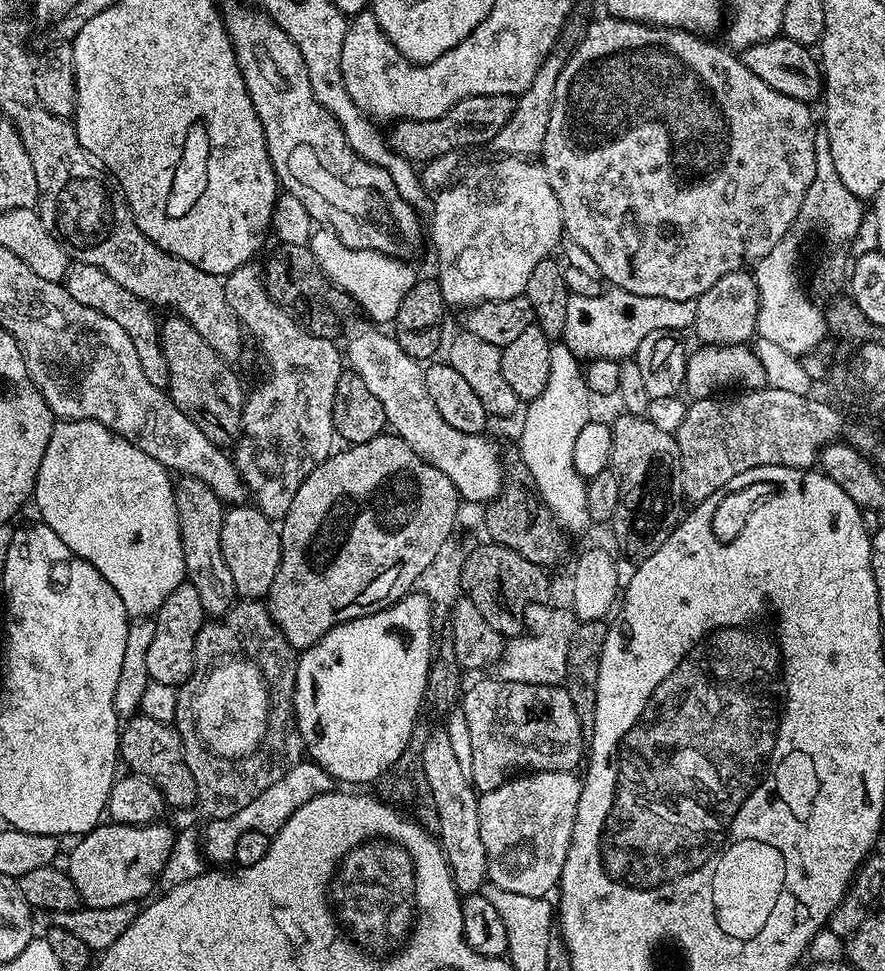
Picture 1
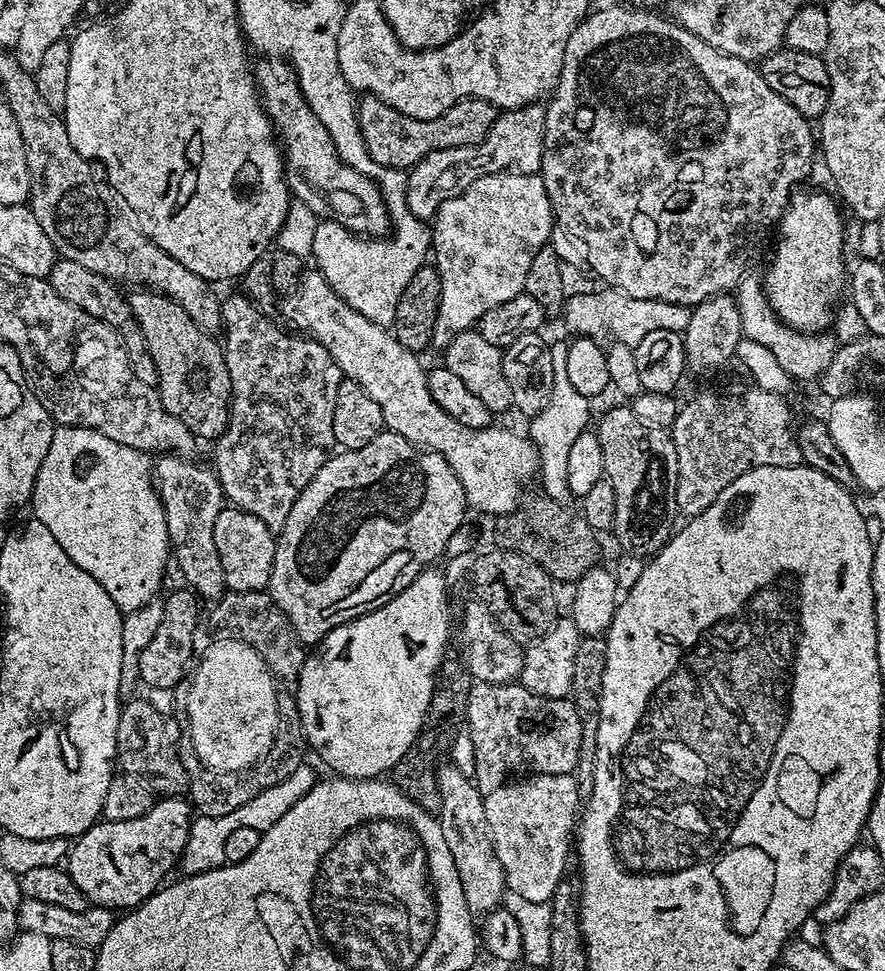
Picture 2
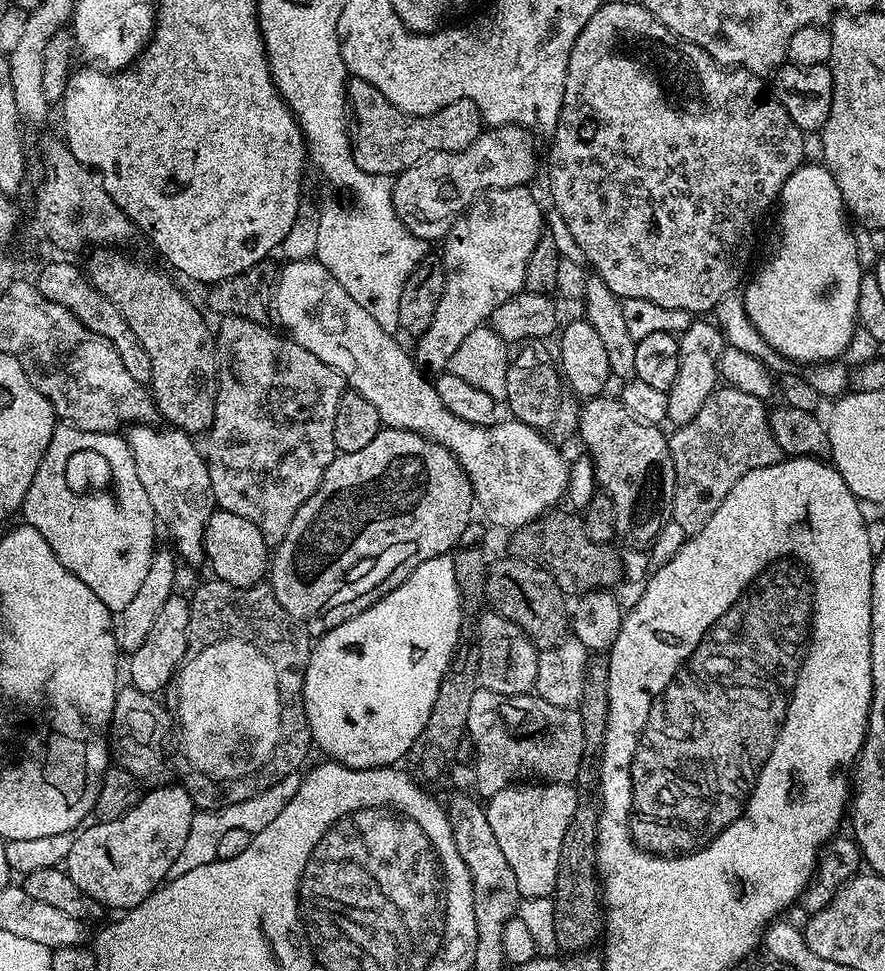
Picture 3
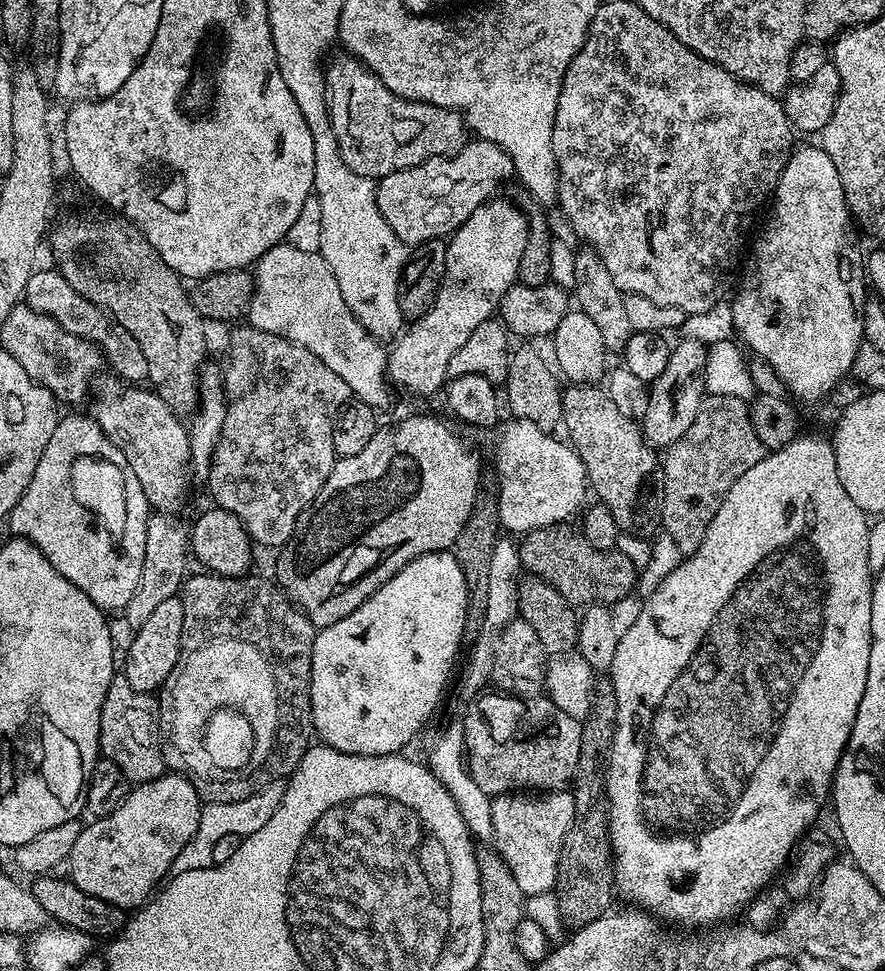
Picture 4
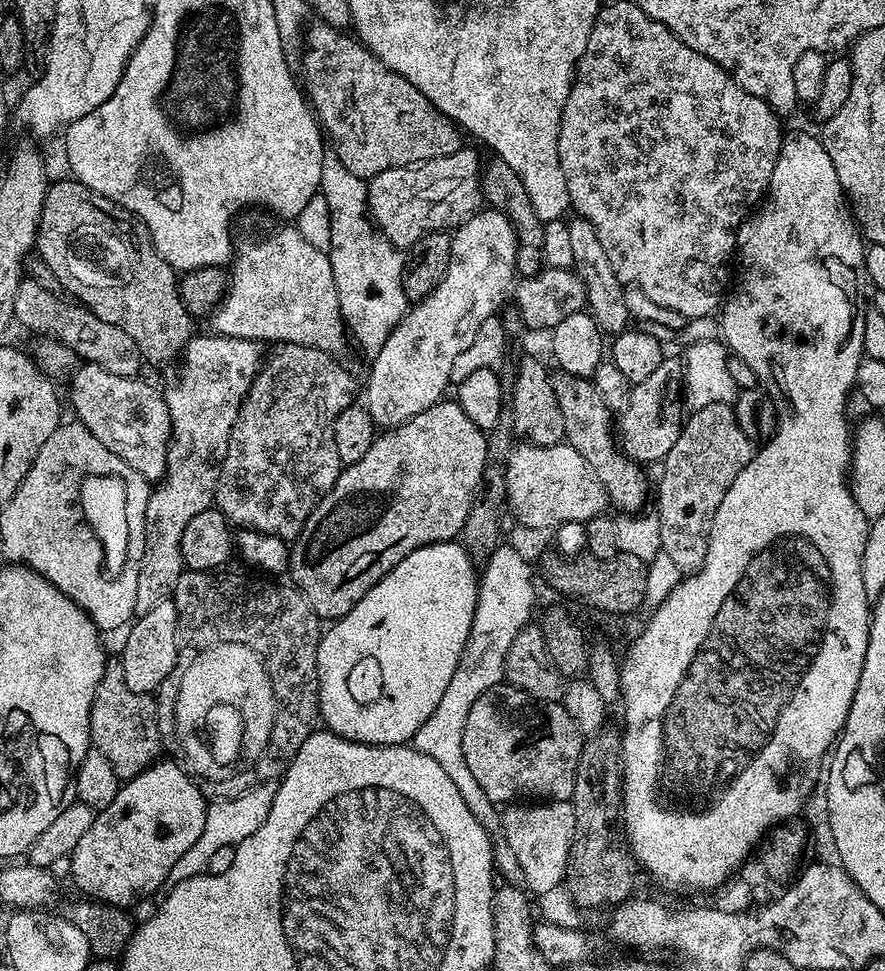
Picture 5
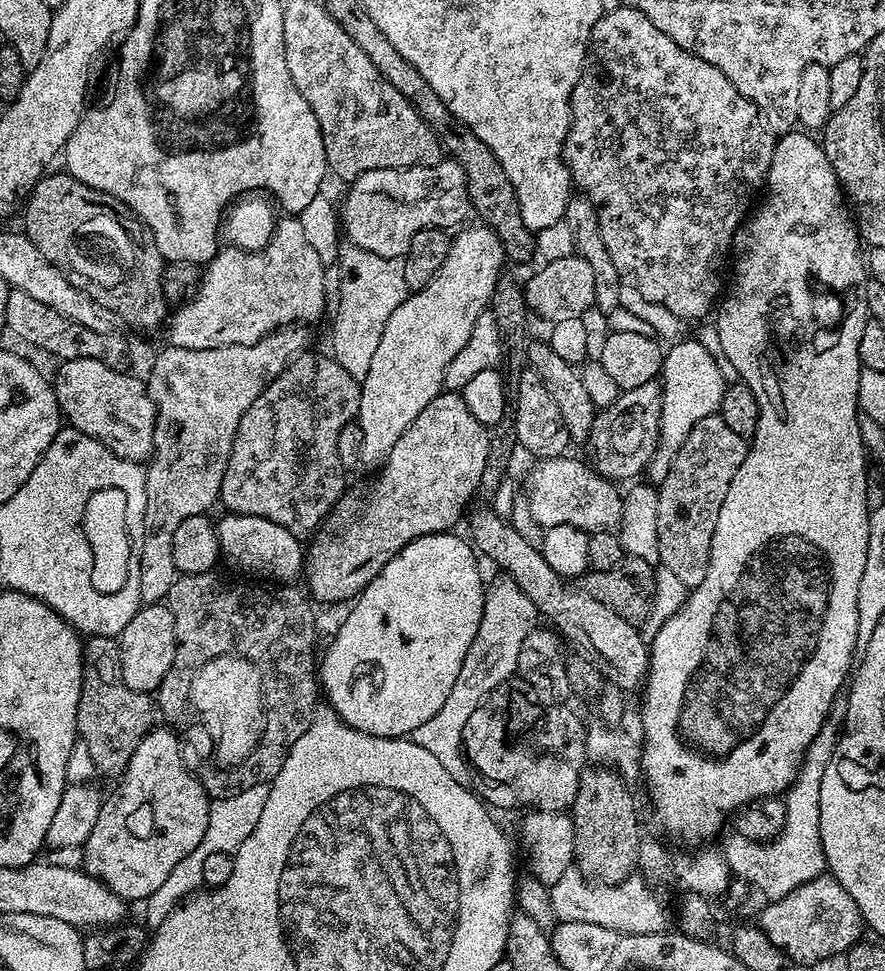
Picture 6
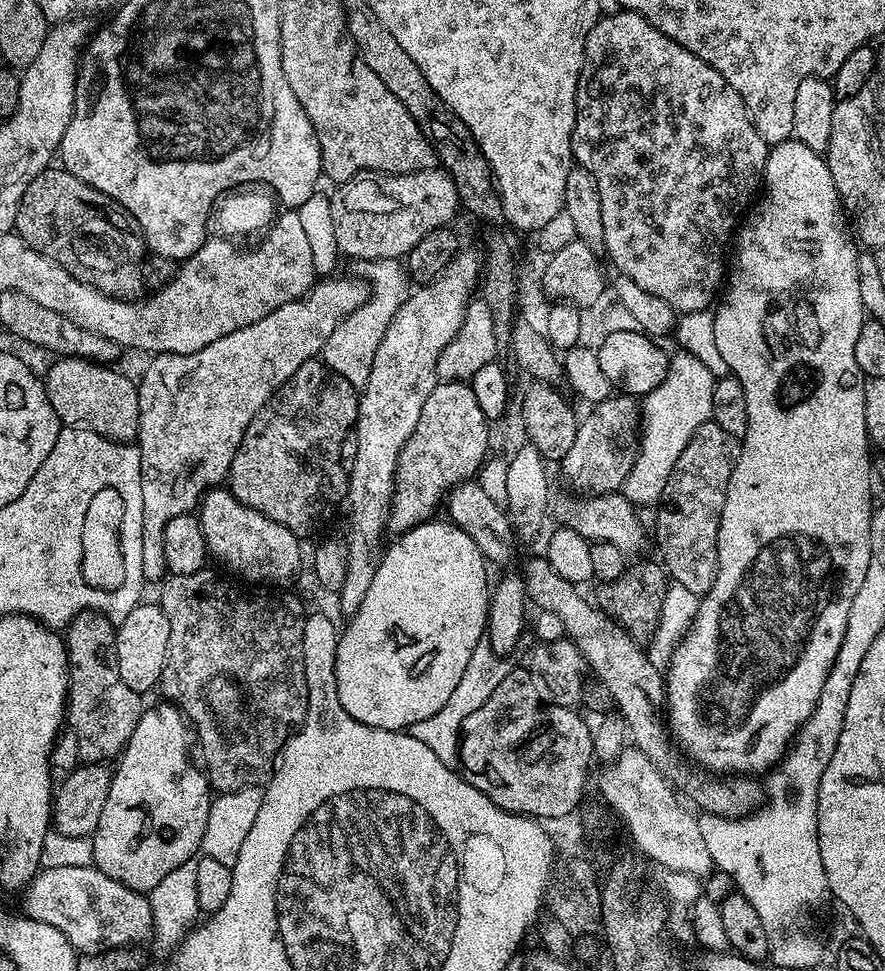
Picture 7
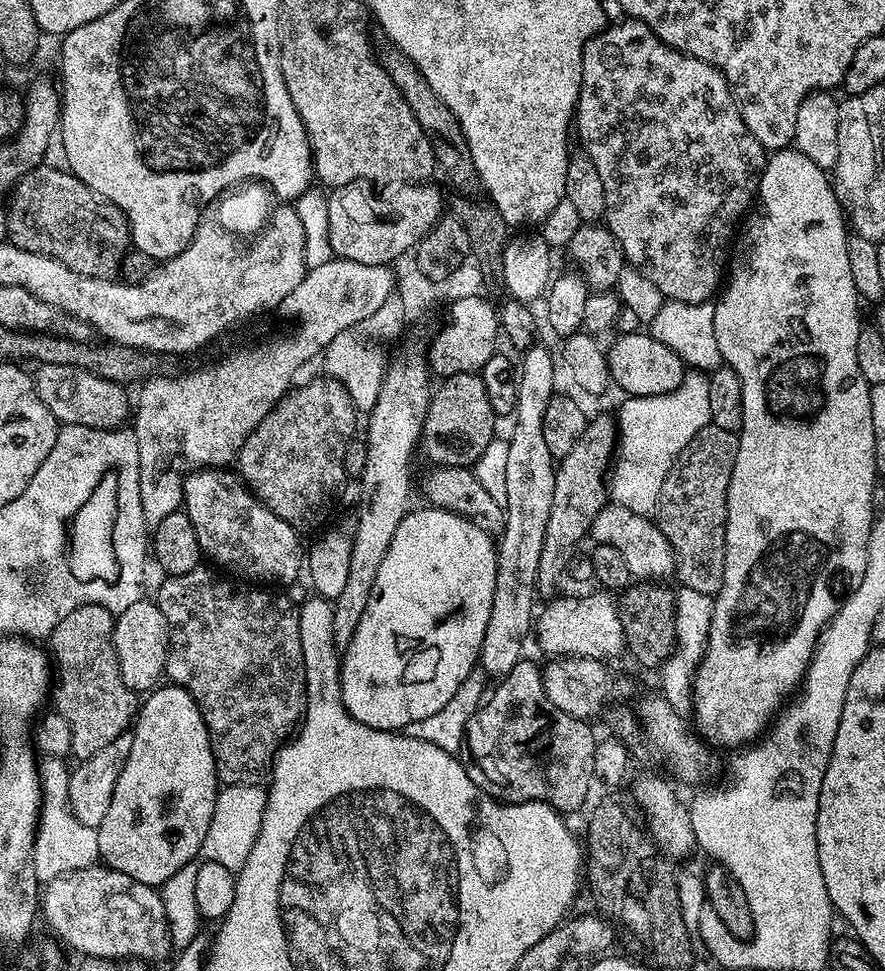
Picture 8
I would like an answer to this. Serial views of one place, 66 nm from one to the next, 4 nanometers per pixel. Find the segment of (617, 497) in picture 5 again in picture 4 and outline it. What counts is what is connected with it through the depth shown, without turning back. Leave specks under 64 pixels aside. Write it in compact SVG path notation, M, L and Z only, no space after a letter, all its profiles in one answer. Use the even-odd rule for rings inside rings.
M574 384L563 389L562 428L568 431L567 439L572 449L582 458L584 469L588 475L591 491L596 492L595 499L605 504L614 514L614 522L618 522L621 533L629 536L648 538L661 527L662 502L664 501L664 474L662 460L657 449L644 439L641 425L633 417L622 414L618 406L608 396L603 387L590 384Z

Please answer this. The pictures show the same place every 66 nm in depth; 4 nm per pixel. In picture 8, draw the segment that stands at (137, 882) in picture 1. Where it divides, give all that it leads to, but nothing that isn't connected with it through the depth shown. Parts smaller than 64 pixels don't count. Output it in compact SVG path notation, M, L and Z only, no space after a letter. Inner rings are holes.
M164 687L147 693L145 700L148 701L139 705L131 729L130 758L126 758L126 766L122 766L122 774L118 774L110 810L96 829L100 860L107 867L153 886L174 878L182 866L193 863L200 856L202 842L206 842L206 830L212 828L211 818L216 813L218 793L216 759L204 713L200 711L196 699L184 688Z

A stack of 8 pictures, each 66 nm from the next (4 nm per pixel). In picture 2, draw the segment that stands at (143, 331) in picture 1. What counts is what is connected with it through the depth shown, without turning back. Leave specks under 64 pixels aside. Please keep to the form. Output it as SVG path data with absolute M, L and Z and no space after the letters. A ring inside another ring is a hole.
M63 258L57 259L52 273L46 279L56 293L66 298L66 302L74 302L74 306L86 310L86 314L106 322L115 332L120 333L124 338L124 345L128 348L130 366L134 374L141 382L146 382L146 386L156 388L158 370L154 366L154 358L150 358L150 354L145 351L143 335L139 325L132 318L132 308L128 305L125 293L120 293L116 289L119 287L113 281L94 270L86 270L86 266L81 266L78 262L70 262Z

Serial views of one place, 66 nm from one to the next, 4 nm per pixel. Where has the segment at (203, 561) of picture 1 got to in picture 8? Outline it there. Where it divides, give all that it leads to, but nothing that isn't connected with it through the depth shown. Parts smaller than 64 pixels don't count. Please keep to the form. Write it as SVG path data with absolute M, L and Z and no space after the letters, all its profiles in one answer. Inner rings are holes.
M42 364L35 369L34 383L38 398L54 414L61 424L81 424L91 428L118 428L130 416L130 400L125 385L115 384L106 378L98 378L81 368L74 366L58 366L57 364Z

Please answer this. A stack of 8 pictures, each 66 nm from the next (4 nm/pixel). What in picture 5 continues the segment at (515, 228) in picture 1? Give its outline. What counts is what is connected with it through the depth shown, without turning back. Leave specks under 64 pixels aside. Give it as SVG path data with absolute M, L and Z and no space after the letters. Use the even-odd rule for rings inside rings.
M491 206L478 210L459 225L451 233L451 237L450 262L446 266L446 274L442 282L438 282L436 289L427 298L409 307L396 329L390 334L390 338L386 338L386 346L382 346L377 356L371 357L372 369L368 372L368 389L365 392L363 389L362 400L372 420L381 429L394 428L397 424L414 418L414 414L422 414L422 410L445 399L447 392L444 391L447 388L449 391L452 384L450 370L454 367L458 354L462 354L462 350L466 350L470 347L470 342L474 342L474 334L478 334L478 326L482 326L486 318L497 315L501 311L500 303L503 302L507 292L509 295L517 279L516 231L509 222L506 212Z

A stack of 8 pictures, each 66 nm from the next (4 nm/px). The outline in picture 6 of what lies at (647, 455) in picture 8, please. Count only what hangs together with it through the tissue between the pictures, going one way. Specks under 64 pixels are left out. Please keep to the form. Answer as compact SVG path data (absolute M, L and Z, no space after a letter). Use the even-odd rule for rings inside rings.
M685 338L673 343L663 353L660 441L646 469L646 476L653 480L653 485L659 486L664 481L672 459L676 457L682 442L686 442L686 434L694 430L696 423L702 418L719 413L725 387L726 381L722 370L718 370L718 362L714 362L710 350L706 350L699 339Z

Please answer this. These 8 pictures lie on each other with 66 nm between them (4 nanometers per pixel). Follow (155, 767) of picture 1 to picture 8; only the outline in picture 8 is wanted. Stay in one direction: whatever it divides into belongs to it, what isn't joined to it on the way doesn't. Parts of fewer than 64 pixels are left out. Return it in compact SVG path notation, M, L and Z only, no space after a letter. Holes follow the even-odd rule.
M86 604L84 606L78 606L76 610L70 610L70 614L66 614L66 618L62 618L62 622L56 624L56 628L52 631L50 637L50 643L52 643L50 656L54 661L54 700L56 696L56 705L54 705L54 708L55 711L58 712L62 718L66 718L66 721L70 724L71 755L73 757L76 756L75 759L77 761L85 760L94 754L98 754L98 750L102 750L102 746L110 746L110 742L114 742L114 738L118 738L123 732L129 731L130 725L133 723L138 711L137 693L130 691L126 686L126 682L122 682L122 674L120 673L118 658L116 657L116 647L112 641L112 632L114 629L116 629L116 622L113 612L97 604Z

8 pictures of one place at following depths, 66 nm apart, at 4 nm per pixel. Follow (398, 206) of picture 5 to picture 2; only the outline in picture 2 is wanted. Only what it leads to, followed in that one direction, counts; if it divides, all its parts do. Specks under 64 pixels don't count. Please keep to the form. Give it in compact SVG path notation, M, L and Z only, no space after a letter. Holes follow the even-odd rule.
M540 102L501 111L481 144L458 146L450 150L434 150L434 154L426 154L426 158L419 160L408 172L406 202L410 211L419 220L428 222L435 217L442 202L462 194L466 186L478 182L478 178L486 174L498 174L509 170L539 173L546 134L545 111L545 105Z

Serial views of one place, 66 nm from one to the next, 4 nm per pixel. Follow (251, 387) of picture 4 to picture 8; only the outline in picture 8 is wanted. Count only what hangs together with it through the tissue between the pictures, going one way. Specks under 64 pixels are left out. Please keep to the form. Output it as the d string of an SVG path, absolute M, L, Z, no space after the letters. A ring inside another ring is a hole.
M323 378L309 384L293 387L288 395L281 398L276 407L258 422L258 426L246 438L246 442L234 461L238 475L260 501L278 517L282 518L297 532L320 527L335 508L336 495L349 483L344 469L348 443L356 435L358 410L348 397L348 391L337 380Z

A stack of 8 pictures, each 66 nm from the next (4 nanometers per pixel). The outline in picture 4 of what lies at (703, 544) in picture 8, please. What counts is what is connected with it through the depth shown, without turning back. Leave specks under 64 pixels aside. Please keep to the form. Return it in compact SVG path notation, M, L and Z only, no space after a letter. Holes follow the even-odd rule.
M708 396L705 399L690 430L686 430L686 434L682 434L682 438L670 445L662 456L664 501L660 519L663 531L674 538L674 542L678 542L678 550L682 554L694 553L698 546L702 546L702 538L734 482L738 482L738 478L742 478L742 474L746 474L750 466L762 463L765 455L764 443L758 438L758 434L754 434L749 401L733 396Z

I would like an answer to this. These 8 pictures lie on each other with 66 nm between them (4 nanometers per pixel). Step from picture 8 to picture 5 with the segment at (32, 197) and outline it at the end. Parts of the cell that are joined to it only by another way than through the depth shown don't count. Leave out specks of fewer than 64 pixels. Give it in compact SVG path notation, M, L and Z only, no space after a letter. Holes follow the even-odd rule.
M75 178L49 183L46 202L42 206L40 229L36 235L35 251L40 252L52 276L68 288L67 295L89 308L102 322L118 326L138 342L138 350L145 361L168 364L183 353L194 335L194 317L188 312L180 296L178 273L158 254L148 228L137 216L118 206L110 198L90 190Z

